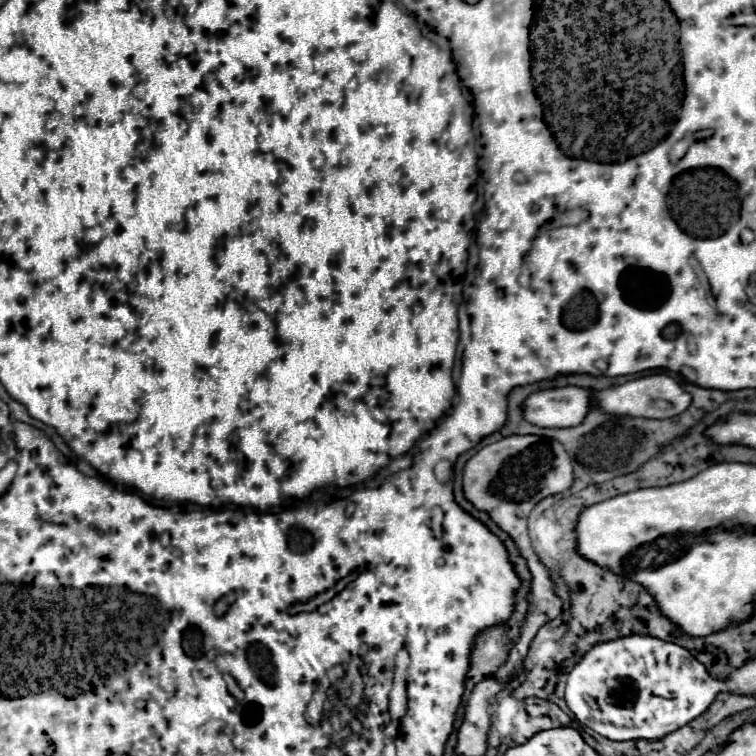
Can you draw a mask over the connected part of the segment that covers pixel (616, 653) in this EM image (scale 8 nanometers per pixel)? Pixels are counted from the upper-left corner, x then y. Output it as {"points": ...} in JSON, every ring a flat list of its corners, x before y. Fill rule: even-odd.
{"points":[[632,634,596,644,586,652,568,674,566,704,580,724,608,740,658,740,698,718,718,690,718,680,686,648]]}

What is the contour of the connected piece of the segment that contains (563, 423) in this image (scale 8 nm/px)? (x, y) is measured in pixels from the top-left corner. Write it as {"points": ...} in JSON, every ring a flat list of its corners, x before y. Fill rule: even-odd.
{"points":[[552,388,540,390,526,398,524,418,542,428,568,428,584,420,590,408,590,390,586,388]]}

